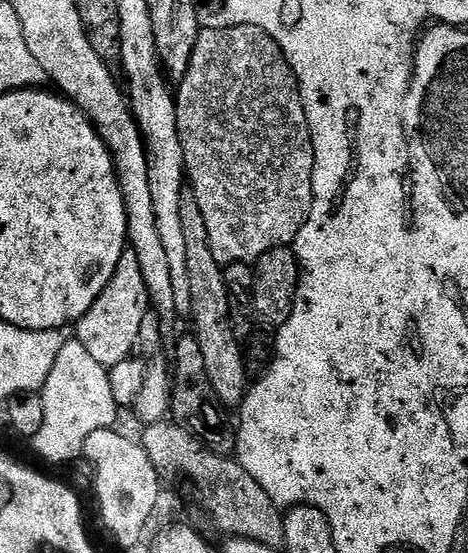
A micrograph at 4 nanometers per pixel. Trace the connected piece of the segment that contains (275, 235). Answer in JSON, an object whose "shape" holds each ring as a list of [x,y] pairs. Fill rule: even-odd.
{"shape":[[[225,24],[223,28],[201,28],[194,51],[190,55],[190,67],[175,90],[178,139],[182,139],[186,181],[194,191],[198,211],[202,211],[202,219],[206,219],[206,235],[210,239],[210,251],[214,251],[214,259],[222,267],[234,263],[255,263],[274,248],[291,246],[296,240],[298,231],[302,231],[302,227],[307,223],[312,210],[312,180],[314,179],[312,132],[300,98],[300,85],[296,81],[296,72],[290,67],[282,47],[278,47],[276,40],[258,27]]]}

